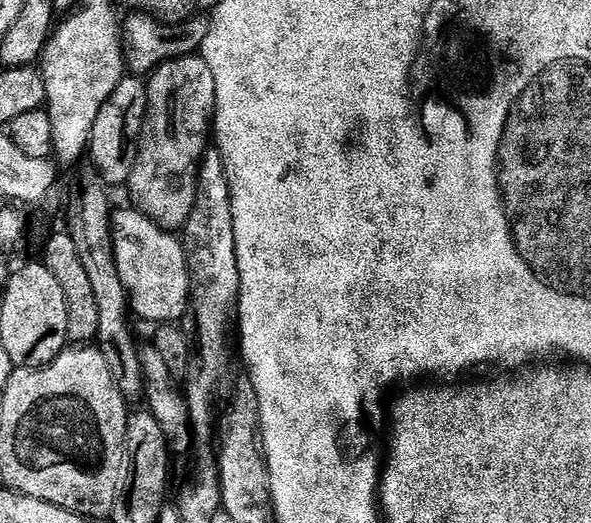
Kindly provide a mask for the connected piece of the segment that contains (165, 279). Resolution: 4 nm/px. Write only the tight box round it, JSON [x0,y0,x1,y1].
[112,207,190,323]

